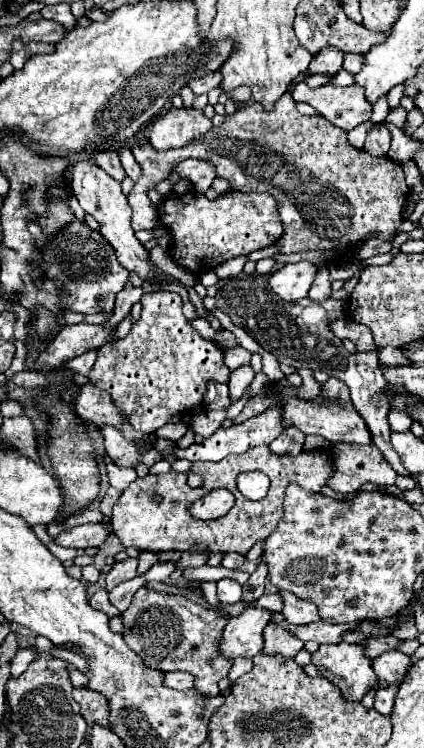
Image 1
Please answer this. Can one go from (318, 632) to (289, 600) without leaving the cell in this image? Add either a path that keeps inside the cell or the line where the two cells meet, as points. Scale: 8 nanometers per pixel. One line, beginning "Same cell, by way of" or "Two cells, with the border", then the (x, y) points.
Two cells, with the border (281, 613), (281, 615), (283, 615), (288, 624), (293, 624), (296, 626), (310, 625), (322, 620)

